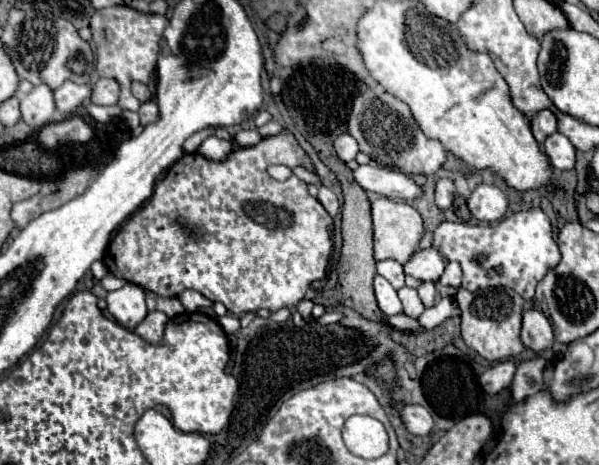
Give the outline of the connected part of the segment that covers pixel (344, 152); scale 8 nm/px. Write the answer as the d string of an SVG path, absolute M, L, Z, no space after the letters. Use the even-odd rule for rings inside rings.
M344 133L344 135L338 135L338 137L334 139L334 151L338 153L338 157L340 157L342 161L350 161L350 159L356 157L356 153L358 153L360 149L358 149L358 143L356 143L348 133Z

